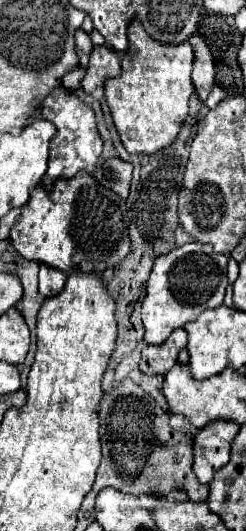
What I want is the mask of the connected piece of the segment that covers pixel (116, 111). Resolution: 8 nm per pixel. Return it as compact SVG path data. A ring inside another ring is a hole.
M137 20L129 24L127 38L129 38L129 50L121 56L121 70L123 72L121 72L121 76L105 82L105 100L109 104L113 122L117 126L117 132L121 136L123 146L127 148L127 152L129 154L155 154L177 140L181 124L187 118L189 98L195 92L193 82L191 82L193 48L189 42L183 42L179 46L159 44L143 30L141 22L137 22Z

